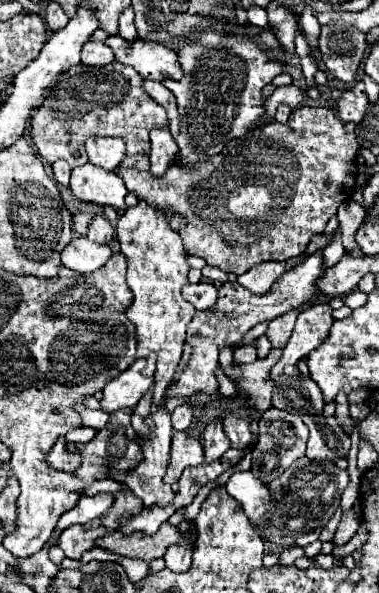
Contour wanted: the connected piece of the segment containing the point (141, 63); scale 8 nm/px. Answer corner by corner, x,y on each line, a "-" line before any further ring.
112,35
104,43
112,47
118,63
134,67
144,79
162,81
164,77
180,77
180,63
176,51
156,39
148,37
128,43
120,35

